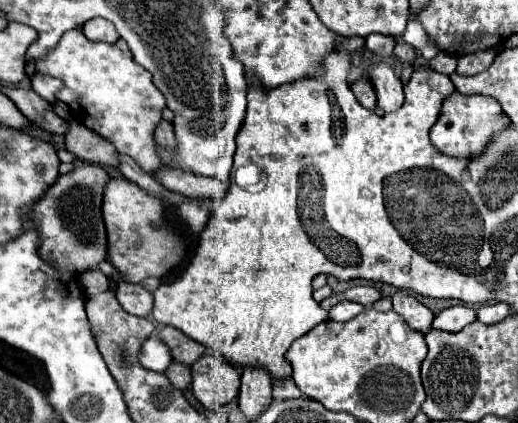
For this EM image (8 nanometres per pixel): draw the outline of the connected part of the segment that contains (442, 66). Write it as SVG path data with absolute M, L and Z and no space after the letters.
M439 53L435 59L429 61L431 69L435 69L437 73L443 73L443 75L455 73L455 63L457 63L457 59L451 57L451 53Z

